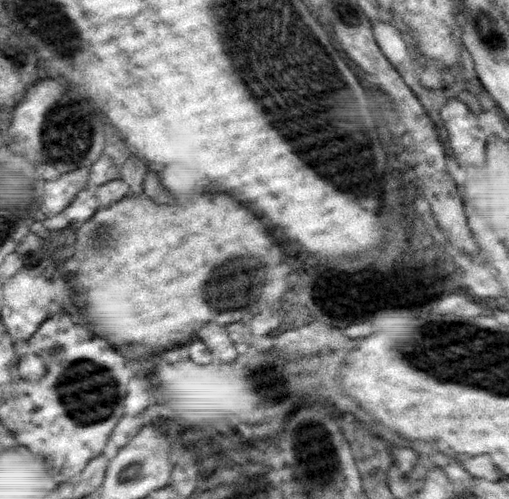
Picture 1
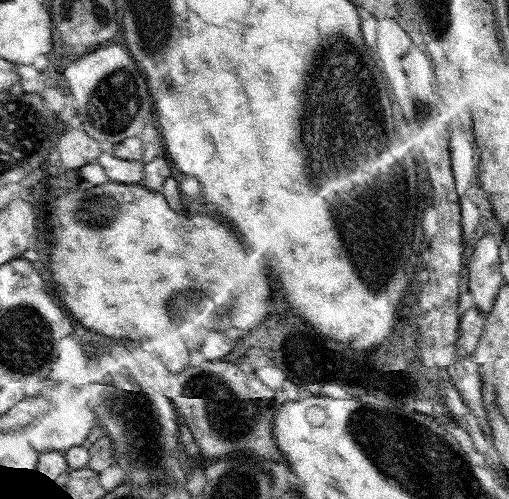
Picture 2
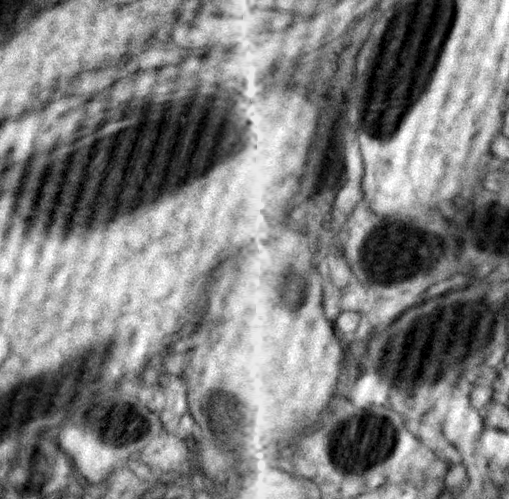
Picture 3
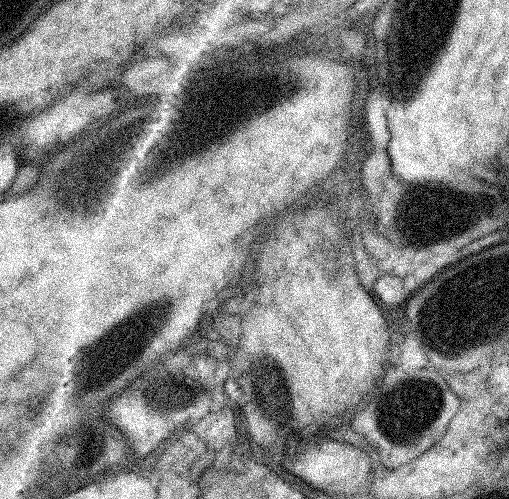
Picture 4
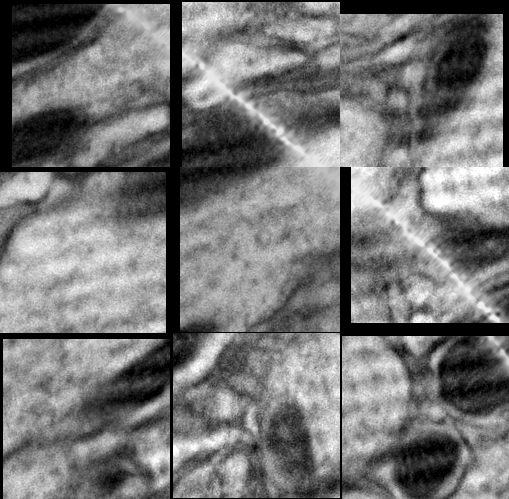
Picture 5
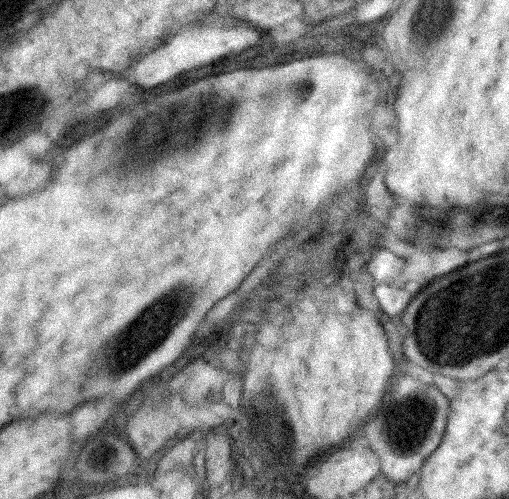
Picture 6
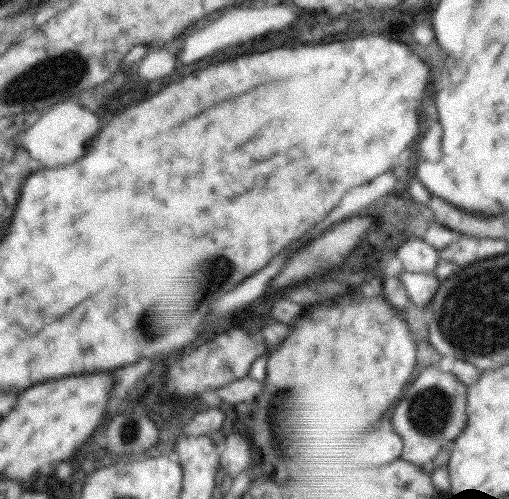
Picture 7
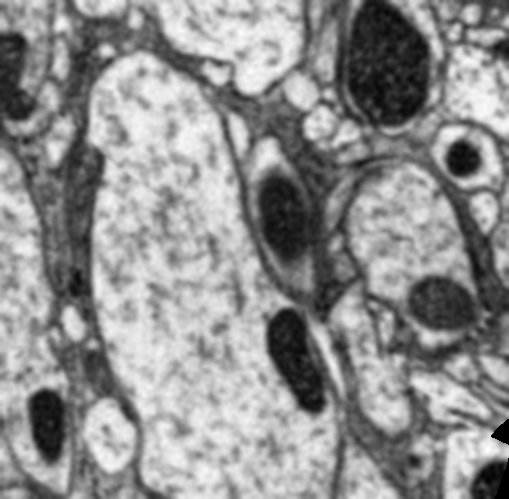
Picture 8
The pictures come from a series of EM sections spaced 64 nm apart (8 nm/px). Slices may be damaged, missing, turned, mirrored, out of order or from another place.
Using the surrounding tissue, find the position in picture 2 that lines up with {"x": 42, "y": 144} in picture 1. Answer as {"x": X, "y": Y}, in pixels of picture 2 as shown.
{"x": 90, "y": 97}

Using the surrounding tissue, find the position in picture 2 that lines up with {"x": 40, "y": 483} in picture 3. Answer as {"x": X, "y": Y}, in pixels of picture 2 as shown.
{"x": 70, "y": 21}

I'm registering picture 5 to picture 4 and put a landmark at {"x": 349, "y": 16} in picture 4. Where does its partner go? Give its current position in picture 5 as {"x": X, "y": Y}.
{"x": 373, "y": 65}

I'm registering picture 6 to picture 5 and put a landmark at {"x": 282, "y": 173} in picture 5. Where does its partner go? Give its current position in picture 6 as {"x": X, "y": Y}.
{"x": 236, "y": 146}

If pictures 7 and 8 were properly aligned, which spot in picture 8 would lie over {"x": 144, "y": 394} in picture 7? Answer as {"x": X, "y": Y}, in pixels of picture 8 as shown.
{"x": 377, "y": 441}

